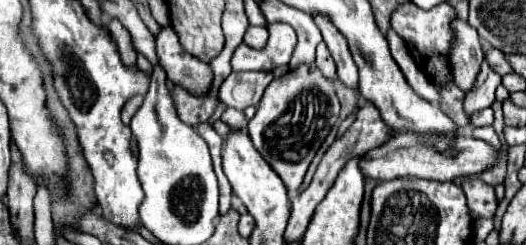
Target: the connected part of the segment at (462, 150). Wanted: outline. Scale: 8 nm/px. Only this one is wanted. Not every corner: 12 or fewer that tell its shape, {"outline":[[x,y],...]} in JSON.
{"outline":[[396,132],[364,154],[368,178],[456,180],[484,172],[496,152],[454,136],[446,154]]}

